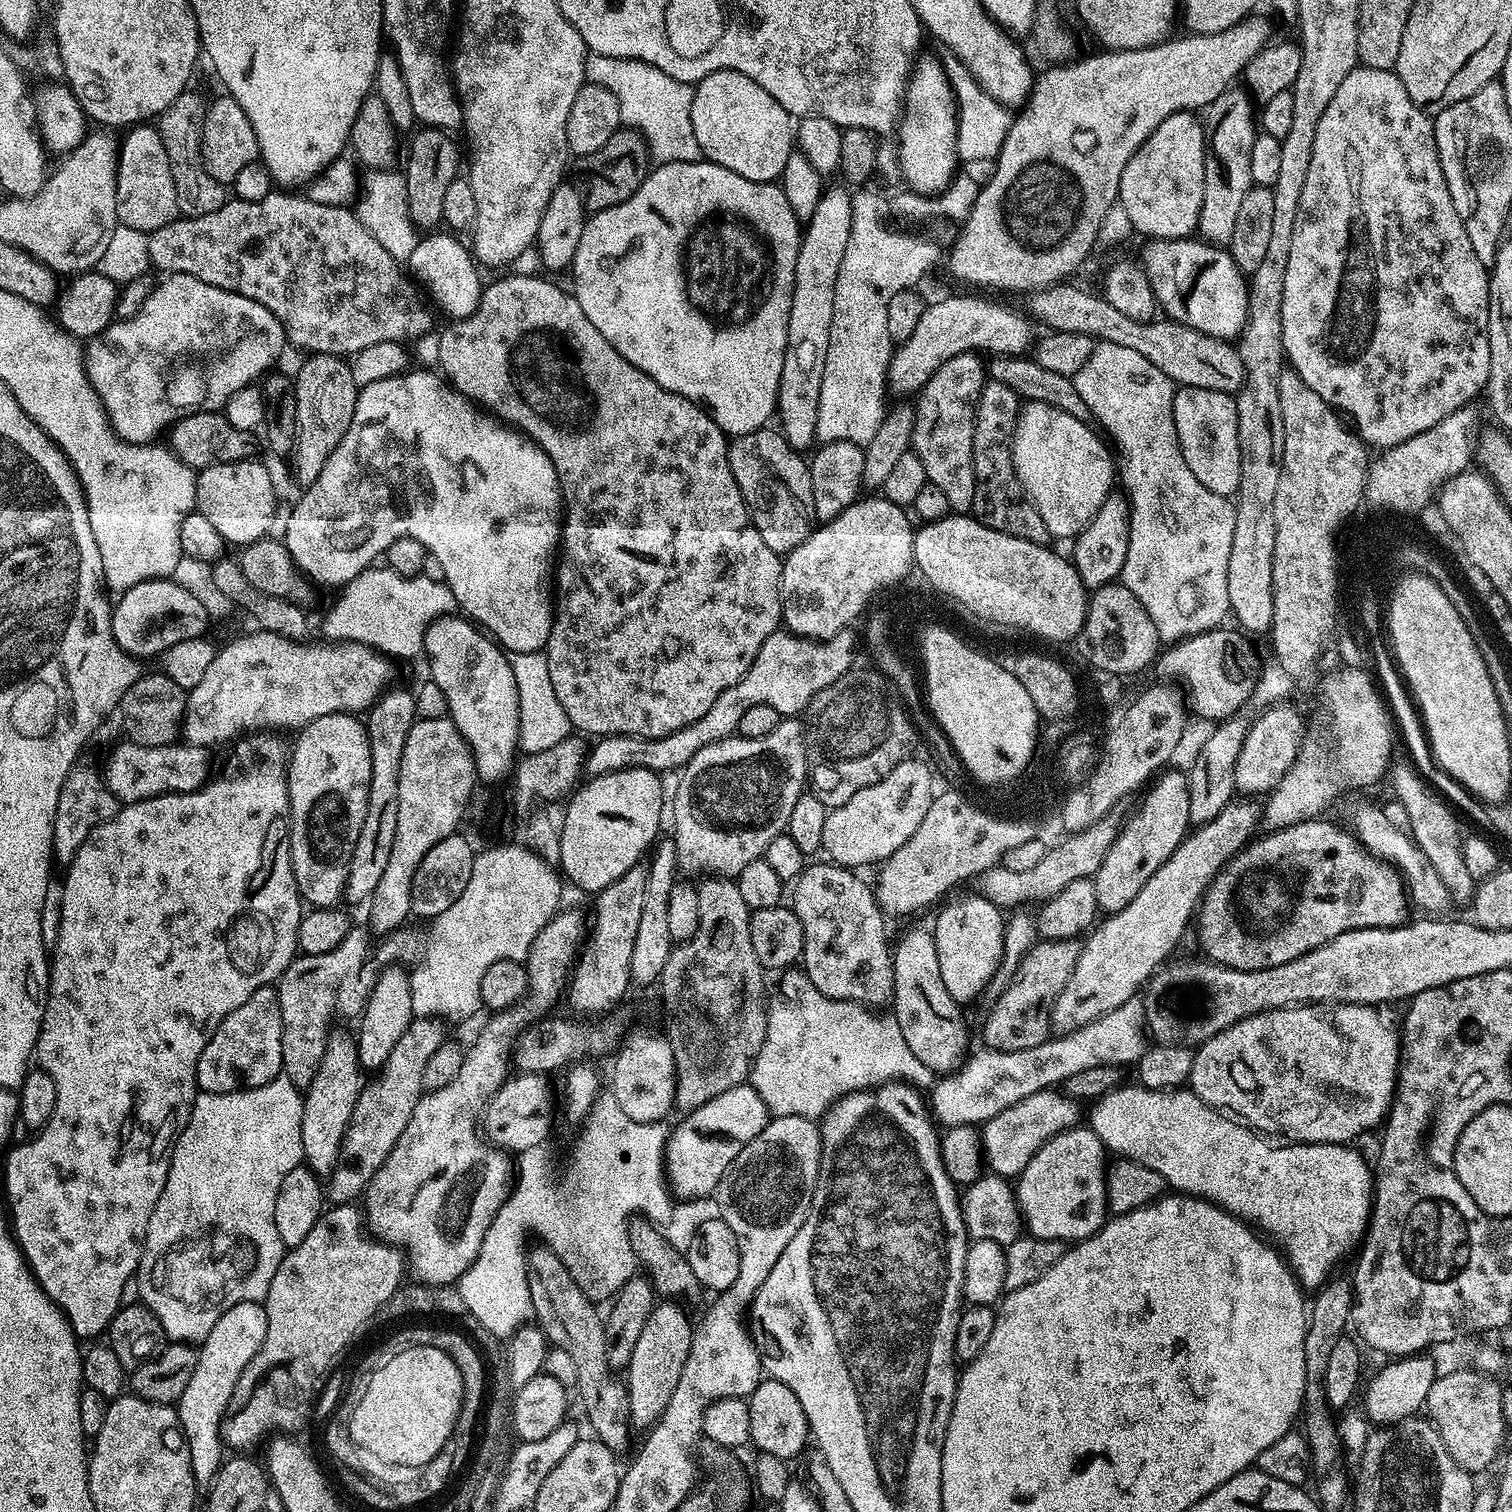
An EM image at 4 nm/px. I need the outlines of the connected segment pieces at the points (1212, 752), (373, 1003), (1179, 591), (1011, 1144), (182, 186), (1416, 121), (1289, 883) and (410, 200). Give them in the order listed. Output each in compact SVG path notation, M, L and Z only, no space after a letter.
M1237 714L1219 721L1202 750L1199 751L1194 768L1186 773L1190 794L1189 825L1205 824L1210 818L1220 814L1226 805L1232 803L1235 791L1234 762L1238 758L1238 750L1242 750L1242 742L1248 733L1249 723L1249 717L1244 717L1244 714Z
M396 962L386 967L371 981L368 998L362 1005L364 1013L360 1016L360 1033L357 1031L354 1036L360 1066L364 1070L378 1070L387 1062L390 1050L394 1050L398 1038L406 1034L414 1018L414 994L409 969Z
M1103 342L1097 343L1093 347L1086 366L1082 366L1082 370L1078 370L1074 379L1078 394L1082 394L1082 402L1086 402L1086 406L1092 411L1092 420L1095 423L1100 423L1112 435L1113 441L1111 440L1111 443L1113 445L1116 443L1120 447L1121 454L1124 455L1124 461L1121 464L1119 461L1118 464L1118 480L1119 483L1120 480L1124 483L1122 491L1128 497L1128 505L1130 506L1130 542L1126 550L1126 562L1122 566L1119 579L1130 590L1130 594L1134 594L1134 598L1138 598L1138 602L1142 602L1142 606L1146 606L1146 614L1150 614L1150 622L1154 622L1154 630L1158 630L1161 641L1185 640L1187 636L1197 636L1203 632L1209 632L1212 628L1221 627L1230 612L1228 595L1226 594L1226 566L1230 566L1230 542L1234 542L1236 505L1229 497L1214 494L1214 490L1206 490L1206 486L1202 486L1202 482L1198 482L1198 478L1194 478L1190 466L1186 466L1186 458L1182 458L1182 450L1174 426L1172 403L1176 397L1176 388L1172 380L1166 378L1166 374L1162 374L1162 370L1158 370L1158 366L1154 366L1154 362L1150 362L1150 358L1142 358L1142 354L1129 350L1127 346Z
M1046 1088L1036 1094L1030 1094L1028 1098L1022 1098L1020 1102L1014 1102L1014 1106L1006 1106L1002 1114L994 1114L982 1126L980 1132L980 1147L983 1159L993 1173L1005 1178L1019 1177L1020 1171L1028 1165L1030 1158L1050 1137L1065 1132L1068 1128L1075 1128L1081 1123L1081 1105L1071 1096L1065 1096L1063 1091L1056 1088Z
M186 90L181 96L174 98L172 105L164 112L161 112L158 117L162 146L166 146L166 158L170 158L170 174L174 174L174 190L178 194L178 210L180 211L181 217L210 214L210 210L218 210L218 206L222 206L226 199L226 193L224 193L226 192L225 185L218 183L208 173L204 165L204 159L200 153L206 100L203 100L198 93L192 91Z
M1349 68L1338 90L1334 90L1322 118L1318 118L1314 150L1310 150L1310 170L1306 173L1306 182L1302 182L1302 198L1298 198L1294 238L1290 242L1290 259L1286 261L1286 282L1282 285L1282 342L1291 371L1297 372L1302 382L1306 382L1306 386L1310 386L1310 390L1314 390L1314 394L1322 397L1327 404L1345 417L1352 416L1351 423L1360 439L1376 450L1406 442L1406 438L1414 438L1414 434L1422 434L1422 430L1438 426L1442 418L1454 414L1459 408L1469 407L1475 401L1472 399L1487 389L1490 378L1490 272L1482 262L1478 262L1478 254L1474 254L1474 246L1470 246L1470 238L1466 238L1466 226L1462 226L1462 218L1458 218L1458 210L1454 210L1454 201L1450 199L1450 190L1442 174L1442 162L1438 158L1436 125L1428 114L1413 102L1410 94L1406 94L1406 86L1402 86L1393 69Z
M1324 819L1303 820L1294 826L1286 826L1285 828L1269 831L1267 834L1264 834L1268 836L1262 837L1261 840L1256 838L1246 843L1231 860L1226 861L1218 875L1208 883L1208 889L1204 891L1204 895L1200 897L1198 915L1194 920L1194 926L1196 922L1196 936L1200 939L1201 950L1204 951L1201 953L1207 959L1234 970L1273 968L1274 966L1282 966L1286 962L1306 954L1316 945L1325 944L1328 940L1333 940L1335 936L1343 932L1349 932L1355 928L1397 928L1399 924L1403 924L1409 919L1410 897L1396 869L1391 864L1386 864L1378 857L1372 856L1351 831L1343 832L1338 825L1331 824L1330 821Z
M424 126L411 137L413 140L408 148L408 165L403 165L402 171L406 178L406 202L410 218L420 230L432 230L441 223L446 189L450 182L458 179L459 172L456 171L462 168L461 145L459 148L448 136L451 135L443 128Z

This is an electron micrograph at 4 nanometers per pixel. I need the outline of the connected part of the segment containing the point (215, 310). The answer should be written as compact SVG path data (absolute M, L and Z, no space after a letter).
M174 272L155 285L138 314L125 320L117 319L106 331L87 341L84 365L112 423L113 433L119 439L121 436L124 444L150 444L160 431L163 433L177 420L195 412L223 409L234 393L259 381L275 365L272 363L283 354L284 348L284 327L266 306L242 294Z

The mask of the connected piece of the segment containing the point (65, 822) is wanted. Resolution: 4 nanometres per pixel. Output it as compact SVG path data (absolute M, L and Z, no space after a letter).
M77 762L70 770L62 790L58 794L58 810L54 810L54 838L52 854L57 865L71 864L74 854L82 850L82 842L102 822L112 820L120 812L121 800L104 786L101 769L92 764Z

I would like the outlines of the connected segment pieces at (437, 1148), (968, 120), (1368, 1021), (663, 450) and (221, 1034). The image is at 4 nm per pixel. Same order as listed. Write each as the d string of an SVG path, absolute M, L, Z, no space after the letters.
M557 911L551 922L543 928L534 938L534 942L530 946L526 957L526 967L528 969L528 995L520 1001L519 1004L512 1008L507 1008L504 1012L497 1012L489 1015L488 1021L484 1024L484 1029L476 1036L476 1041L472 1044L472 1049L467 1049L464 1061L462 1062L462 1070L458 1070L458 1075L448 1083L442 1086L442 1090L434 1090L433 1092L425 1092L420 1097L418 1106L414 1106L414 1114L410 1118L410 1122L406 1122L406 1130L402 1130L402 1134L398 1138L398 1142L394 1146L394 1150L390 1150L390 1154L386 1158L386 1162L382 1162L382 1166L374 1174L374 1178L369 1182L366 1191L362 1196L362 1211L366 1217L366 1228L369 1233L375 1235L376 1239L384 1241L386 1244L394 1244L397 1248L406 1253L406 1264L417 1281L422 1284L438 1284L455 1285L459 1281L460 1276L472 1265L474 1258L478 1256L478 1250L482 1246L482 1238L486 1238L486 1230L490 1230L490 1222L494 1222L494 1218L498 1214L498 1210L502 1206L502 1202L507 1198L508 1193L514 1183L514 1164L510 1159L509 1153L505 1149L496 1147L495 1144L488 1143L487 1139L478 1131L478 1117L488 1107L488 1103L492 1101L492 1095L504 1085L504 1081L510 1076L510 1057L512 1049L516 1046L516 1039L520 1037L520 1033L530 1024L543 1020L553 1011L552 1007L556 1003L561 1003L562 997L565 995L568 982L570 979L570 969L575 965L578 959L578 953L581 951L582 945L586 939L586 916L580 912L564 912Z
M945 55L943 61L952 91L956 93L959 115L959 150L957 157L961 161L966 160L968 162L993 161L1001 152L1002 144L1006 140L1006 134L1009 133L1009 128L1014 119L1013 115L1005 105L986 93L984 88L970 74L969 68L956 56Z
M1312 1002L1307 1006L1274 1008L1271 1012L1259 1012L1249 1016L1247 1020L1234 1022L1226 1030L1214 1034L1214 1038L1210 1038L1195 1049L1192 1057L1192 1073L1188 1075L1190 1091L1198 1098L1202 1098L1202 1102L1206 1102L1211 1108L1223 1110L1261 1133L1285 1132L1288 1135L1285 1137L1289 1141L1306 1144L1348 1144L1359 1132L1374 1127L1376 1123L1377 1127L1387 1117L1388 1110L1392 1106L1392 1098L1396 1094L1396 1070L1400 1067L1400 1041L1397 1029L1395 1027L1392 1029L1380 1012L1383 1011L1379 1007L1370 1004Z
M504 276L501 280L494 281L489 288L487 285L481 291L480 301L472 316L451 321L447 326L449 328L445 332L441 331L439 333L440 341L438 342L438 368L444 379L453 388L457 388L466 399L471 400L473 404L483 406L491 415L499 418L503 423L523 432L532 443L537 444L547 454L550 462L554 462L554 470L558 474L562 497L562 547L559 549L558 563L554 568L554 615L552 617L552 629L548 635L546 655L548 669L550 670L550 683L554 685L554 694L558 694L558 702L562 702L562 710L566 710L566 718L577 733L587 734L589 737L592 735L592 738L640 736L644 740L661 740L663 736L669 736L686 726L690 726L690 722L698 722L698 718L702 718L702 714L706 714L706 710L710 710L710 706L714 706L714 698L718 698L718 694L722 694L722 690L734 686L746 675L754 662L754 658L758 658L758 650L762 650L762 642L766 642L766 638L770 638L770 634L777 632L782 624L780 615L780 565L782 560L777 552L770 550L770 546L766 546L766 542L762 542L762 534L758 534L758 530L752 524L748 507L742 498L742 490L738 486L738 482L734 482L734 474L730 470L730 462L728 461L729 437L711 420L707 411L701 408L700 405L693 400L687 400L662 386L658 386L658 382L654 382L654 378L650 378L650 374L646 374L642 370L638 370L638 366L626 362L626 358L622 358L622 354L618 354L618 350L614 350L614 346L610 346L610 342L606 342L606 338L602 338L602 334L598 334L594 322L590 322L590 318L586 318L582 306L578 306L578 302L571 291L567 287L559 288L558 285L551 284L550 281L543 280L540 276Z
M276 988L254 990L234 1014L218 1026L198 1058L196 1086L200 1092L238 1092L242 1088L266 1086L282 1072L282 1006Z

